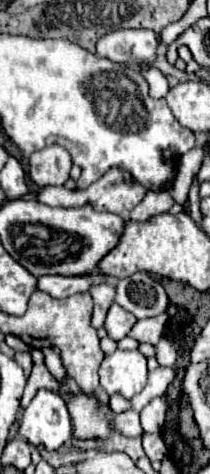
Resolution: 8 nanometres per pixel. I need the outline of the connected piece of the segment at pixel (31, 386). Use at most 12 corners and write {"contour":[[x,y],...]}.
{"contour":[[33,350],[35,366],[27,380],[21,410],[27,408],[41,388],[61,394],[59,384],[43,364],[39,350]]}

